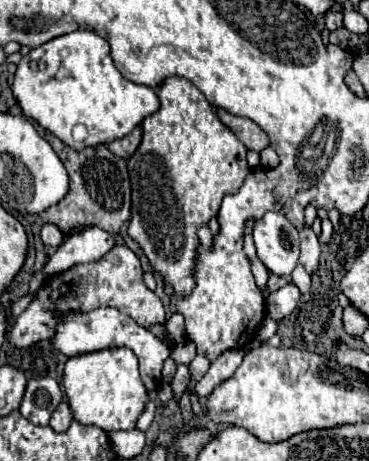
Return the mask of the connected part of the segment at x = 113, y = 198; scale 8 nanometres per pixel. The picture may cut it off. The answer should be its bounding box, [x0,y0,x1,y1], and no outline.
[40,133,130,235]

